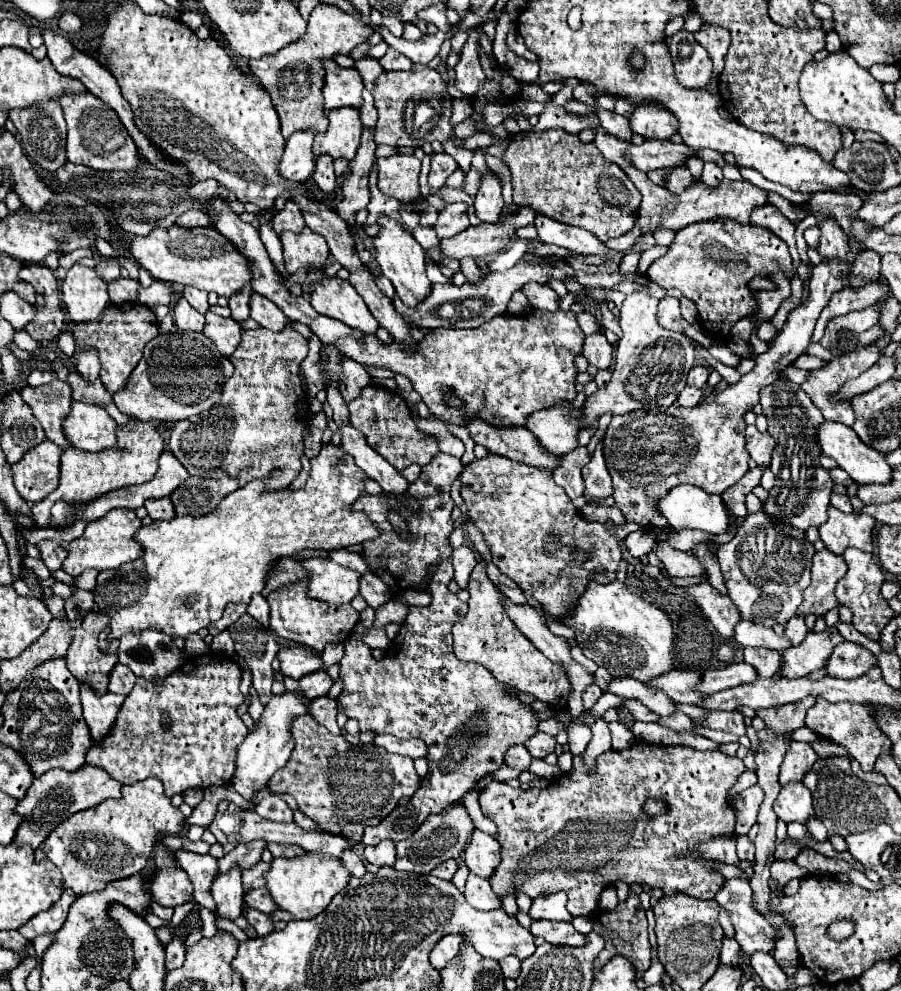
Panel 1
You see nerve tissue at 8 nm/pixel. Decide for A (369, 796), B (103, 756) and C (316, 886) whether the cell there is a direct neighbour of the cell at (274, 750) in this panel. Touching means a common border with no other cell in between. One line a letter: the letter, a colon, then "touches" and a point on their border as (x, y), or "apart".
A: touches (292, 749)
B: touches (235, 757)
C: apart

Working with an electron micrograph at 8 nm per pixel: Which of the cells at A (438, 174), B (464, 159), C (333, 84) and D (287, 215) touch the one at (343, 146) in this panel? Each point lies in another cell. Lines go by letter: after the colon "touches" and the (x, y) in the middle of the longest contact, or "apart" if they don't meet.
A: apart
B: apart
C: touches (341, 108)
D: apart

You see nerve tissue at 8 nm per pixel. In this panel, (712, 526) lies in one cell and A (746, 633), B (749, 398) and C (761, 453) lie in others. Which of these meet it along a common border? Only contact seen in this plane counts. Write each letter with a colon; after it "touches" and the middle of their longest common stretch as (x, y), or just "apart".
A: apart
B: touches (673, 488)
C: apart

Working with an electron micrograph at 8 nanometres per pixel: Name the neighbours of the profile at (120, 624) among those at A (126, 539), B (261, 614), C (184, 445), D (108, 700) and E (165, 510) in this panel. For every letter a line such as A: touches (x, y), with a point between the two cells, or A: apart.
A: touches (129, 560)
B: touches (253, 597)
C: touches (265, 484)
D: apart
E: touches (164, 519)

